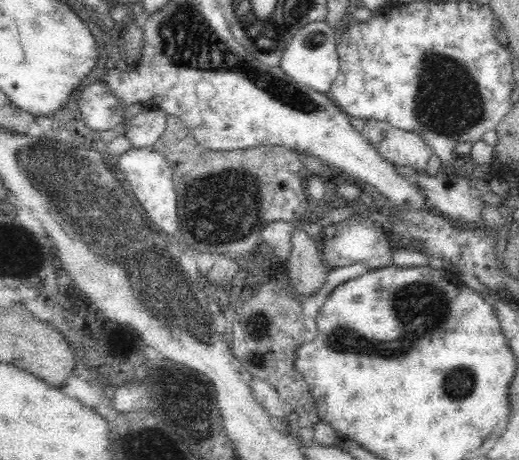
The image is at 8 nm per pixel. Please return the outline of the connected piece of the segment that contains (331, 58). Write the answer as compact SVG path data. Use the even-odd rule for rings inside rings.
M324 20L314 21L297 30L284 50L280 66L287 77L313 88L319 93L327 94L339 73L338 42L336 30L327 26Z

